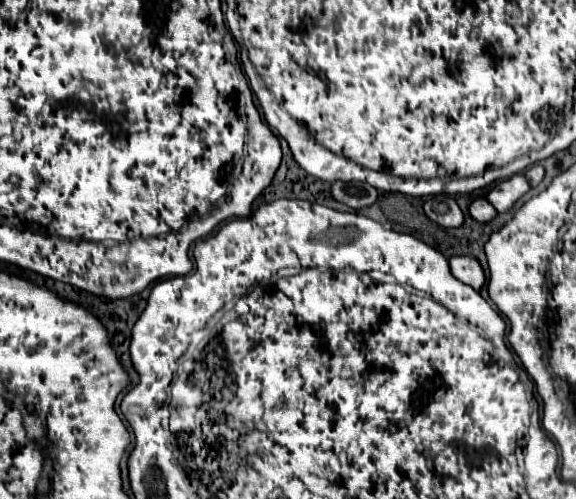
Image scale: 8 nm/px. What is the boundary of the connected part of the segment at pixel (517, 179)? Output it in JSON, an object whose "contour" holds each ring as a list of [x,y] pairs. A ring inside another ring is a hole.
{"contour":[[[516,174],[500,184],[496,184],[490,192],[488,192],[488,200],[490,204],[498,210],[498,212],[506,212],[514,206],[514,202],[518,198],[522,198],[526,192],[530,190],[530,182],[526,180],[524,174]]]}

